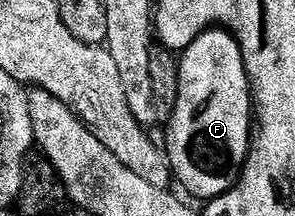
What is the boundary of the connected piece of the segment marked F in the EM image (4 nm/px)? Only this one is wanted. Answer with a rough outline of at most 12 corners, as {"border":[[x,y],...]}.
{"border":[[232,32],[180,53],[167,163],[197,196],[230,192],[255,100]]}

